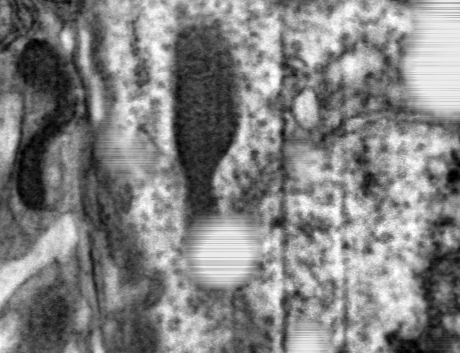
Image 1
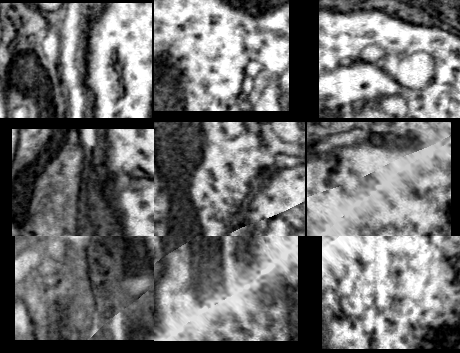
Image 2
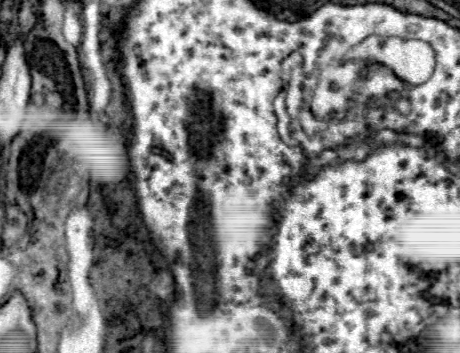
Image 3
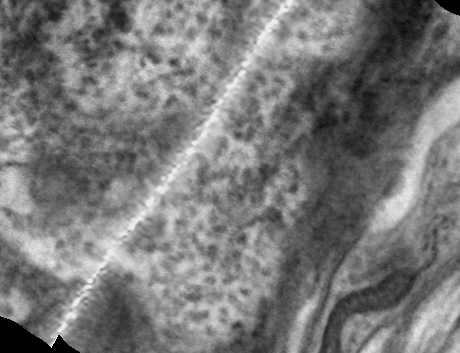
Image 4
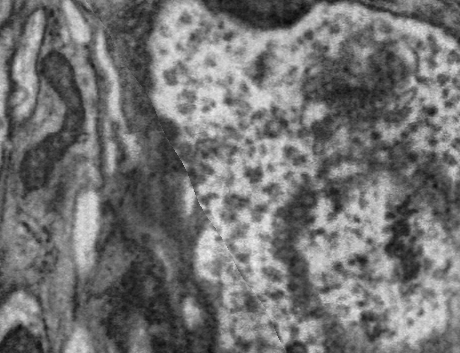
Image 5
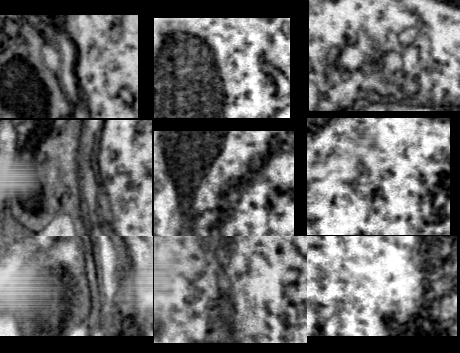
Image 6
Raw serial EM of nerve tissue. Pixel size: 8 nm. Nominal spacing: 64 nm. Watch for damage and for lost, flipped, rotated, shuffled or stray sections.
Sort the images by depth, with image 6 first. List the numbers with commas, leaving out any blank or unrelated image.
6, 1, 2, 3, 4, 5

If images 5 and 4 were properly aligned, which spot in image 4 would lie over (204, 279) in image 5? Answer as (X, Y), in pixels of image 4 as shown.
(304, 108)

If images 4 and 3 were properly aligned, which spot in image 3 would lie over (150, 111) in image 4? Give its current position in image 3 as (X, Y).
(331, 196)

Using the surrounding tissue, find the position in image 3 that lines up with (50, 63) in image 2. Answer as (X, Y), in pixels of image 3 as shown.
(68, 51)

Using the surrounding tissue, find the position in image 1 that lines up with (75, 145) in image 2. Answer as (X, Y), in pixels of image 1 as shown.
(83, 118)

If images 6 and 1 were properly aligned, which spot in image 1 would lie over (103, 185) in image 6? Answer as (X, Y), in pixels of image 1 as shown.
(105, 183)

